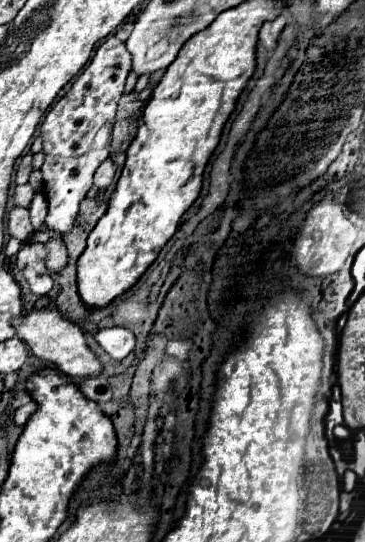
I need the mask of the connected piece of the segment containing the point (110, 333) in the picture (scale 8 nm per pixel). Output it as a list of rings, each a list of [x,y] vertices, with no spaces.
[[[108,327],[108,329],[100,329],[96,335],[96,341],[100,343],[100,347],[116,361],[124,359],[136,345],[134,333],[124,329],[124,327]]]

